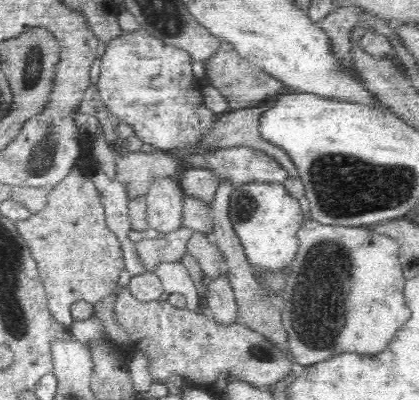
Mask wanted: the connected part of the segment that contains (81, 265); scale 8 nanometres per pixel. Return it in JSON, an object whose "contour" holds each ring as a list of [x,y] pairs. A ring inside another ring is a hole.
{"contour":[[[76,166],[69,175],[50,187],[43,211],[16,222],[19,235],[35,258],[49,309],[61,325],[70,326],[71,306],[79,300],[99,303],[109,296],[124,268],[124,254],[118,237],[106,224],[104,204],[91,175],[83,175]]]}

